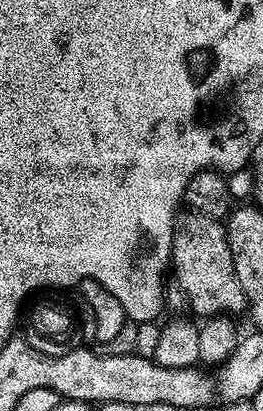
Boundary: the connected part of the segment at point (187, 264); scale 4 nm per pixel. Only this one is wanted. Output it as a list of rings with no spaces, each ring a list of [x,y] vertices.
[[[185,213],[173,224],[171,248],[171,275],[177,278],[177,287],[185,294],[189,307],[200,317],[234,317],[246,310],[245,294],[239,277],[235,277],[235,261],[231,257],[231,245],[225,236],[225,223],[206,215]]]

